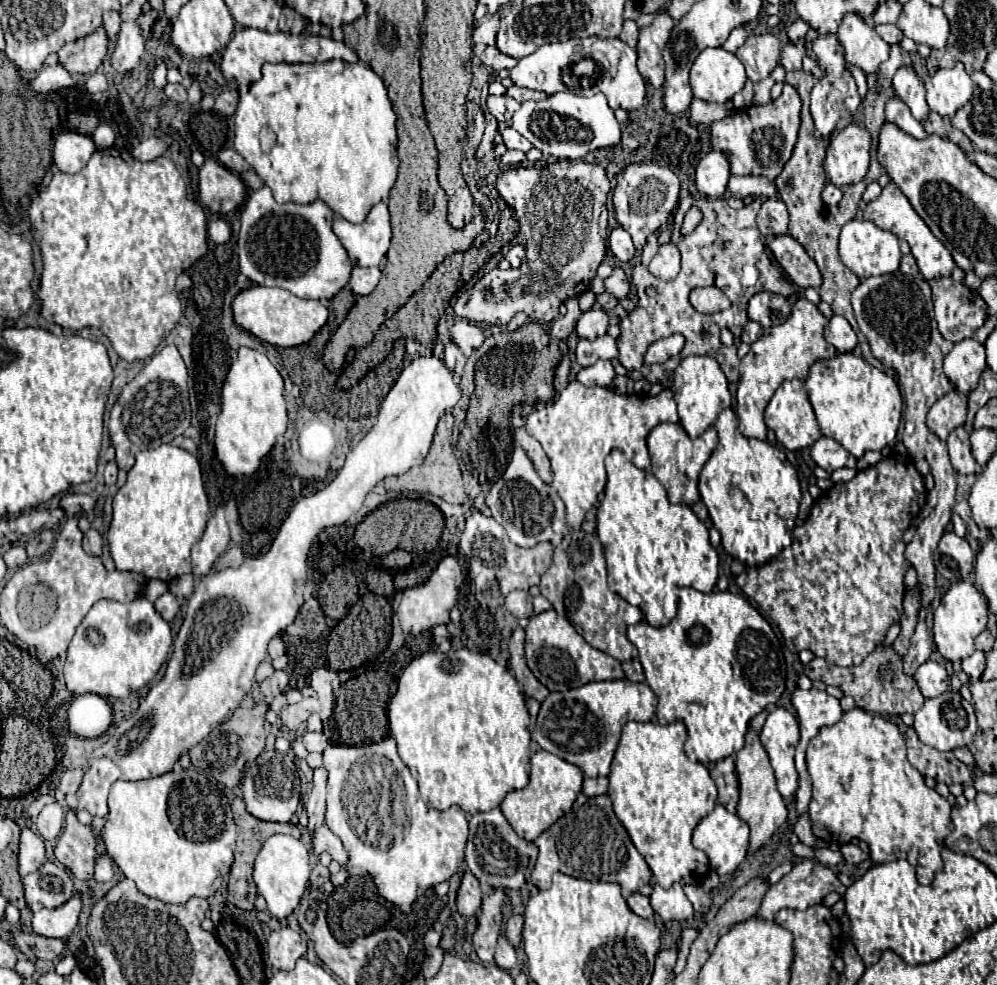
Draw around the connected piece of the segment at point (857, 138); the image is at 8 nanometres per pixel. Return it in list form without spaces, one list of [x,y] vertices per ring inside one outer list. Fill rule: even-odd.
[[[849,123],[829,137],[827,155],[823,161],[827,179],[837,185],[859,183],[869,169],[871,135],[865,125]]]

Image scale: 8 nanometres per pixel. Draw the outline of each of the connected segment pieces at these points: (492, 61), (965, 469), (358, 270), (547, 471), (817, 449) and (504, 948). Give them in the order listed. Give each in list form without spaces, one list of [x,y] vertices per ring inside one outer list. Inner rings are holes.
[[[487,47],[485,53],[481,55],[483,63],[495,71],[501,71],[501,69],[513,69],[517,65],[517,61],[505,53],[501,53],[497,47]]]
[[[957,427],[949,433],[947,439],[947,447],[949,447],[949,457],[951,457],[951,465],[957,473],[961,475],[969,475],[969,473],[981,473],[981,465],[973,459],[971,455],[971,447],[969,447],[969,433],[963,427]]]
[[[353,267],[349,285],[355,295],[369,295],[381,279],[381,271],[377,267]]]
[[[515,429],[515,435],[513,435],[514,447],[521,447],[523,451],[529,455],[529,459],[533,461],[539,477],[545,481],[545,483],[551,483],[553,479],[553,473],[551,473],[551,465],[549,465],[549,459],[543,451],[543,447],[539,445],[539,441],[535,441],[525,429]]]
[[[821,437],[813,447],[811,447],[811,457],[813,461],[823,467],[825,471],[833,473],[835,469],[839,467],[849,467],[849,469],[855,469],[857,465],[857,459],[847,453],[835,439],[831,437]]]
[[[499,937],[499,943],[497,943],[497,951],[495,951],[495,963],[501,967],[501,969],[515,969],[517,967],[517,955],[515,955],[515,949],[505,941],[505,937]]]

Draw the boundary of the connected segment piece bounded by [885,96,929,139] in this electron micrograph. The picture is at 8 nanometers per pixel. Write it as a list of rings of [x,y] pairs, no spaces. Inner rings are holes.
[[[893,97],[886,104],[886,120],[896,124],[901,131],[905,131],[907,135],[915,137],[915,139],[927,139],[927,131],[923,129],[923,125],[919,121],[915,121],[911,117],[911,111],[907,109],[907,105],[898,97]]]

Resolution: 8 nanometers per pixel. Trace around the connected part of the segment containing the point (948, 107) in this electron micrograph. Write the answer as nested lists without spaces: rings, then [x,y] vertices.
[[[957,63],[951,69],[939,69],[935,75],[931,75],[925,89],[931,111],[939,113],[941,117],[953,117],[957,109],[971,99],[975,83],[971,81],[963,63]]]

